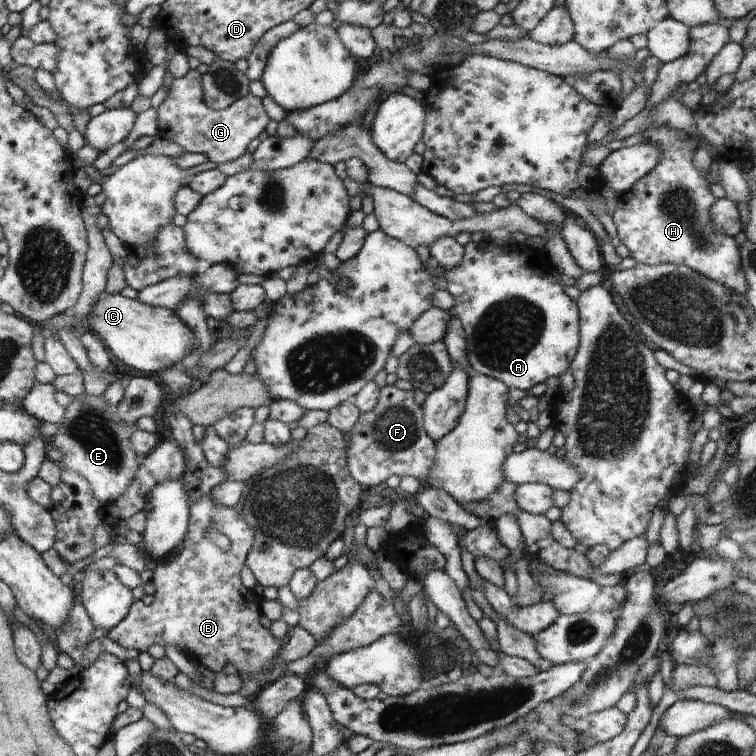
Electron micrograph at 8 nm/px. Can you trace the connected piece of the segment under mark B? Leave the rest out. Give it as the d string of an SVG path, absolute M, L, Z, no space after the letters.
M210 493L203 495L189 508L188 532L179 550L164 562L151 566L151 582L156 587L154 602L146 605L140 599L134 601L124 620L111 628L107 636L122 648L136 648L140 653L148 652L152 644L178 646L191 661L202 663L212 673L221 671L227 662L232 662L238 675L250 675L260 688L268 685L271 662L281 649L280 640L274 638L260 622L262 612L259 595L247 589L240 576L241 570L246 566L245 560L251 551L254 534L253 528L246 524L236 509L219 507L213 503Z

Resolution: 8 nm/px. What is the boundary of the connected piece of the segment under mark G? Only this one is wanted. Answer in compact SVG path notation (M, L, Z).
M190 69L180 78L174 78L168 92L169 96L157 108L160 136L176 142L185 152L200 152L216 164L240 158L257 143L257 136L265 131L270 122L262 98L251 92L226 108L210 108L204 102L200 72L196 69Z

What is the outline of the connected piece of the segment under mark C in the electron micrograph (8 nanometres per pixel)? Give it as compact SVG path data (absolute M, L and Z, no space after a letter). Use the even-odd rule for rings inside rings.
M102 291L94 301L89 314L89 328L104 340L108 350L122 360L126 366L138 372L157 372L176 365L184 354L194 347L198 340L173 309L153 307L136 299L131 293L110 294Z

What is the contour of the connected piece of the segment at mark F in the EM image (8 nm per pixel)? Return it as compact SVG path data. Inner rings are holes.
M386 385L372 411L361 414L350 430L347 467L352 478L371 488L390 476L414 476L426 486L436 464L436 443L423 427L423 408L414 401L415 390L403 391Z

